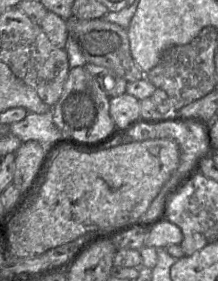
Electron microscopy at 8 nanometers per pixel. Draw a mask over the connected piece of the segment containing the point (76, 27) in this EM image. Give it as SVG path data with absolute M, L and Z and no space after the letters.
M71 16L66 20L68 35L78 43L80 51L88 63L93 63L114 71L127 82L141 80L145 73L135 63L131 51L126 28L104 19L78 19Z

